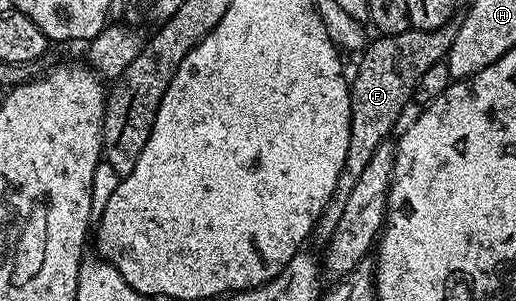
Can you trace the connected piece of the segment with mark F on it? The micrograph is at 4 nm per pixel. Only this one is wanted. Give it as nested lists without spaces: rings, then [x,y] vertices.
[[[411,27],[402,33],[375,36],[375,41],[361,50],[362,58],[358,61],[358,70],[355,71],[354,77],[352,73],[352,80],[348,85],[350,117],[358,117],[358,113],[362,113],[362,117],[366,117],[370,125],[378,125],[378,133],[374,133],[374,137],[362,137],[362,133],[358,133],[358,137],[348,135],[348,142],[354,141],[354,145],[348,145],[347,162],[367,162],[379,145],[387,140],[390,128],[397,123],[410,92],[413,89],[415,92],[420,74],[430,65],[439,64],[447,56],[454,32],[455,30],[450,27],[440,29]]]

